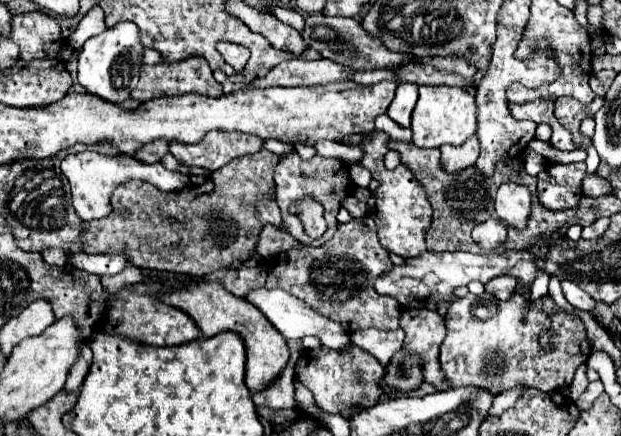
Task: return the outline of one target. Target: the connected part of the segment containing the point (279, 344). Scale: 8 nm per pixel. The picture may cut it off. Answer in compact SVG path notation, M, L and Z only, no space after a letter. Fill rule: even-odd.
M203 278L199 282L185 282L185 284L177 282L177 284L167 284L167 286L169 286L169 290L159 292L157 298L161 302L167 302L169 306L177 306L185 314L189 314L193 318L193 322L197 324L197 328L201 330L199 338L211 338L225 330L231 330L241 336L241 340L245 344L245 352L247 352L245 384L251 392L263 390L263 386L267 386L271 380L275 380L279 370L283 370L283 366L287 364L287 358L289 358L289 348L285 344L285 338L271 326L271 322L267 322L267 318L255 306L251 306L251 302L227 292L221 280Z

